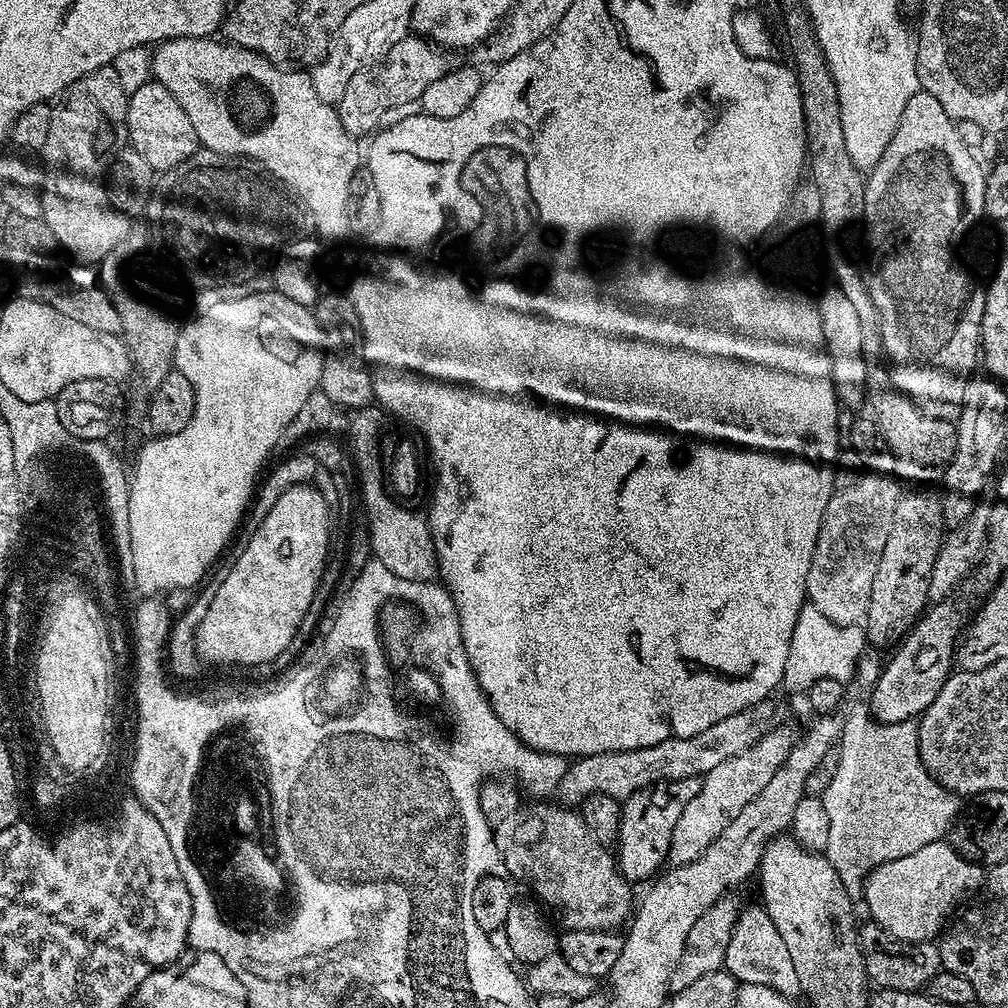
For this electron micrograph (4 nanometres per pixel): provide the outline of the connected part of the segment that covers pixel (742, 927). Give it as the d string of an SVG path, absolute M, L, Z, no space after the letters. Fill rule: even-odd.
M762 906L741 907L740 917L736 919L730 938L730 946L726 946L723 971L729 972L740 984L770 986L787 997L800 992L794 958L790 958L786 942L782 942L782 934L778 934L774 922L770 922L770 914Z

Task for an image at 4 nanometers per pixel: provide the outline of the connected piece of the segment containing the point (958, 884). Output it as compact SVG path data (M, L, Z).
M935 840L906 858L894 858L878 866L869 874L862 889L864 904L872 915L869 916L871 923L884 928L896 940L907 940L909 944L919 940L935 941L946 921L957 911L956 903L963 898L964 891L979 880L981 883L982 872L976 868L979 867L963 860L944 840Z

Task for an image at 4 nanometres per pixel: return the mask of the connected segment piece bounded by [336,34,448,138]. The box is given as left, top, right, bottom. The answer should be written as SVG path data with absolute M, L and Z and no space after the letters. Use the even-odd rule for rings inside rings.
M409 34L390 48L378 62L360 70L348 82L336 109L343 129L354 138L371 135L380 125L381 118L391 107L420 100L431 82L447 71L444 55L435 45L416 34Z

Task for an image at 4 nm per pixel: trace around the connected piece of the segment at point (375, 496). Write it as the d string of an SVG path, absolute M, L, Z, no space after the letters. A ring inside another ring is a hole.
M358 480L358 496L360 500L364 499L364 516L368 519L371 555L380 560L386 570L394 570L394 574L404 580L435 581L438 576L438 561L427 515L423 511L403 508L388 492L391 491L384 480Z

